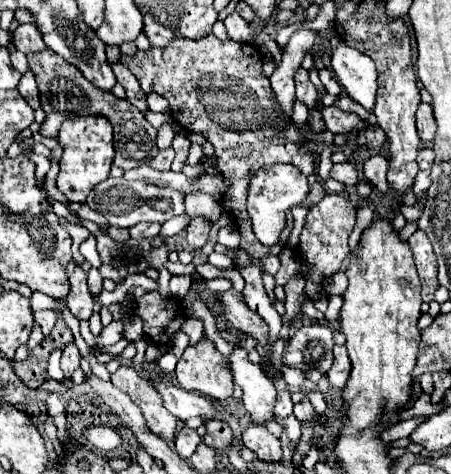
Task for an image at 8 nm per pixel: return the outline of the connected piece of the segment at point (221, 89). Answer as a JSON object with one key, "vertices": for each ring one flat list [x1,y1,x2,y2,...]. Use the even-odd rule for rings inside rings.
{"vertices":[[210,34,204,40,174,40,174,44,168,44,168,48,150,48,148,52,138,52,136,56,122,56,120,62,138,78,144,92,154,90,170,102,172,118,176,124,180,124,188,132,206,136,214,144,218,172,230,182,220,202,232,216,242,236,240,248,244,248,254,260,252,266,242,268,242,276,246,280,242,294,246,304,270,324,268,352,260,362,260,366,266,370,268,366,274,366,272,354,274,344,280,336,282,316,276,312,268,292,264,290,260,276,262,264,256,258,264,254,278,254,282,250,282,244,264,248,264,244,256,240,250,216,244,208,244,200,248,190,248,176,252,176,256,168,274,162,292,162,308,176,310,194,304,202,308,208,312,208,326,196,326,188,320,184,312,152,300,152,300,148,306,146,306,128,296,126,288,114,282,114,274,108,274,90,270,86,270,80,262,72,264,60,258,48,248,42,222,42]]}

